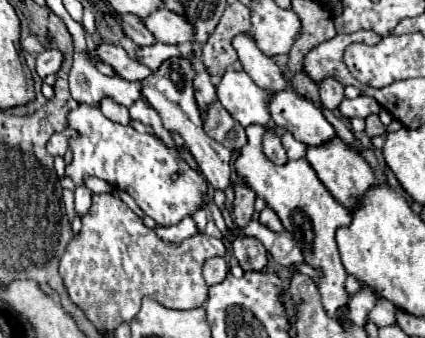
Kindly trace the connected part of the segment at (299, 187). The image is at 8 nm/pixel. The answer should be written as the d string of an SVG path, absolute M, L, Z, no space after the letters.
M248 125L246 127L246 145L238 151L238 157L234 161L236 175L250 187L258 199L264 199L270 209L276 211L278 219L282 221L284 229L294 233L294 239L298 247L304 253L304 259L310 267L316 269L320 277L320 295L322 305L328 311L328 315L336 315L340 319L346 319L342 307L348 301L348 293L344 291L344 279L346 271L340 261L340 253L336 247L336 227L342 227L348 223L348 211L328 193L328 189L320 183L318 175L312 171L310 163L306 159L288 161L286 165L274 165L260 147L260 135L264 133L264 127L260 125Z

